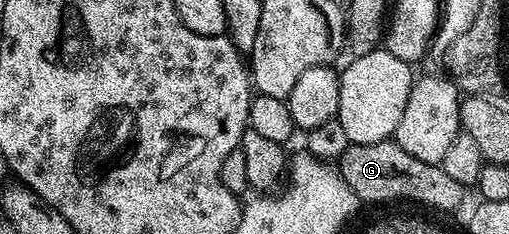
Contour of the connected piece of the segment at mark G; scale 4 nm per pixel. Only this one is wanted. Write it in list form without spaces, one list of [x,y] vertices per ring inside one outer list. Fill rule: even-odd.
[[[396,140],[358,146],[351,144],[339,159],[339,169],[343,180],[347,180],[362,203],[397,202],[406,198],[409,202],[422,202],[433,210],[453,210],[467,194],[466,187],[460,186],[452,176],[447,176],[440,164],[415,160],[415,156],[399,148]]]

